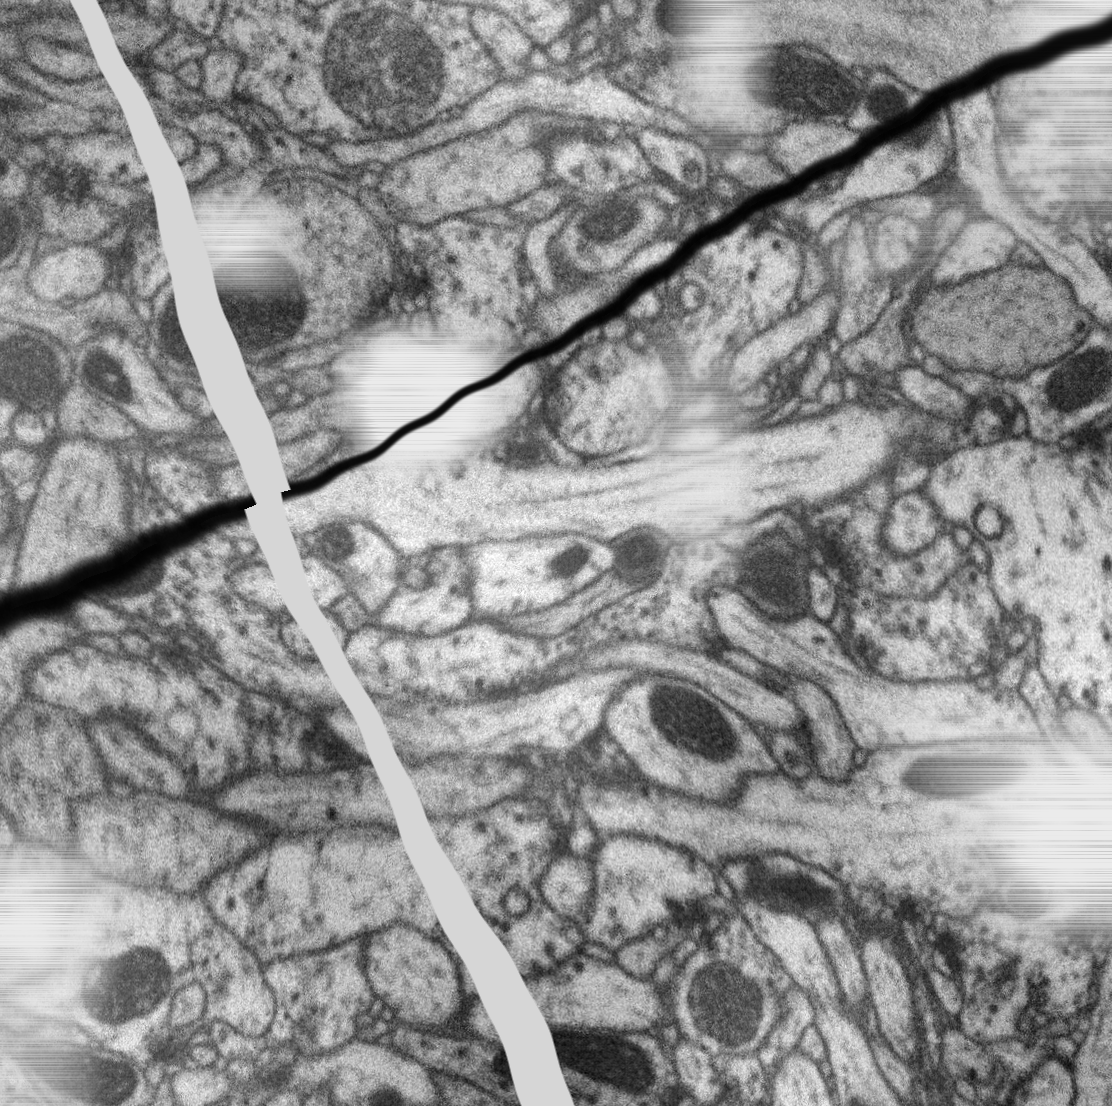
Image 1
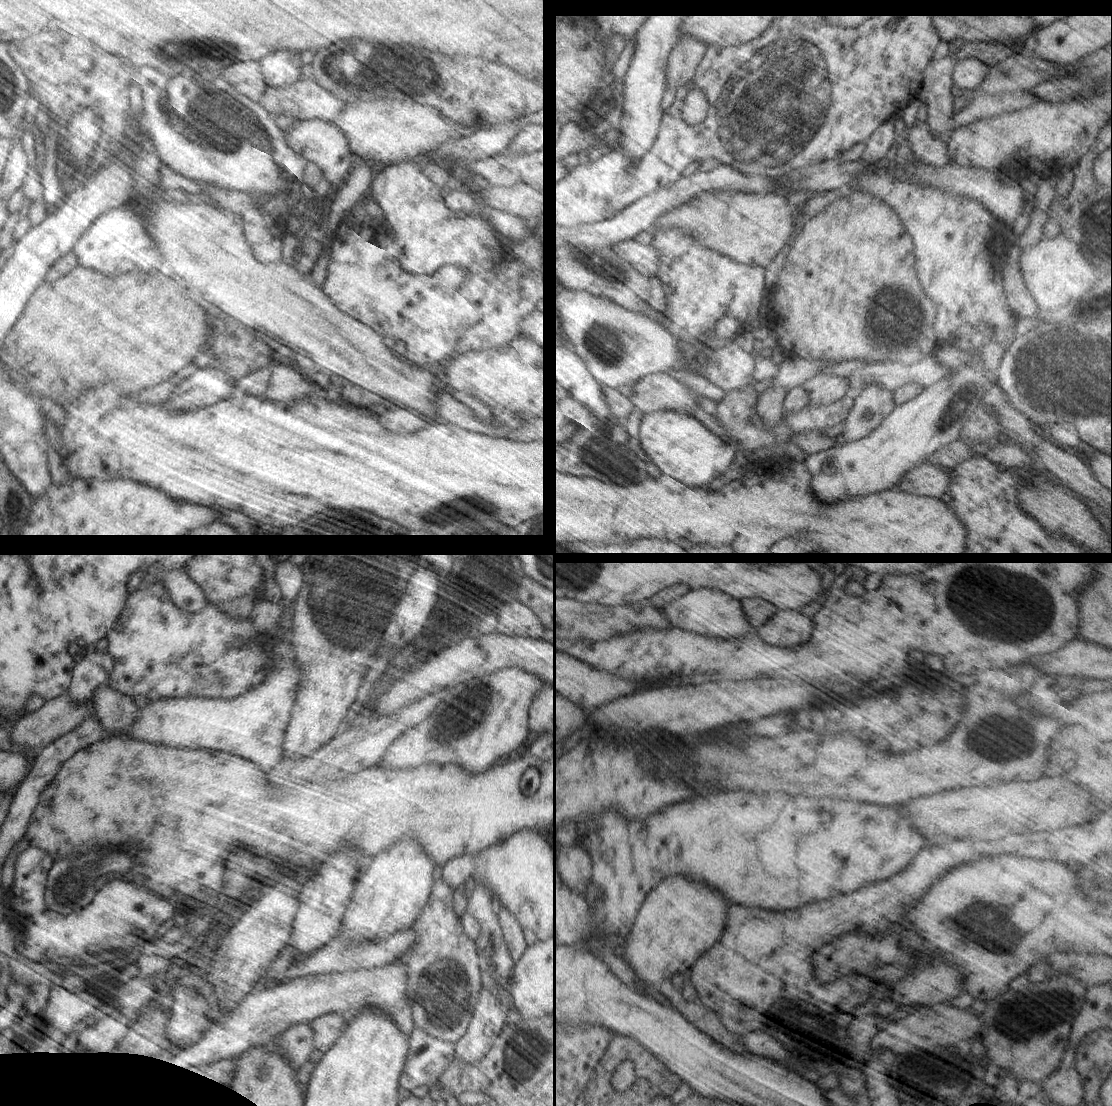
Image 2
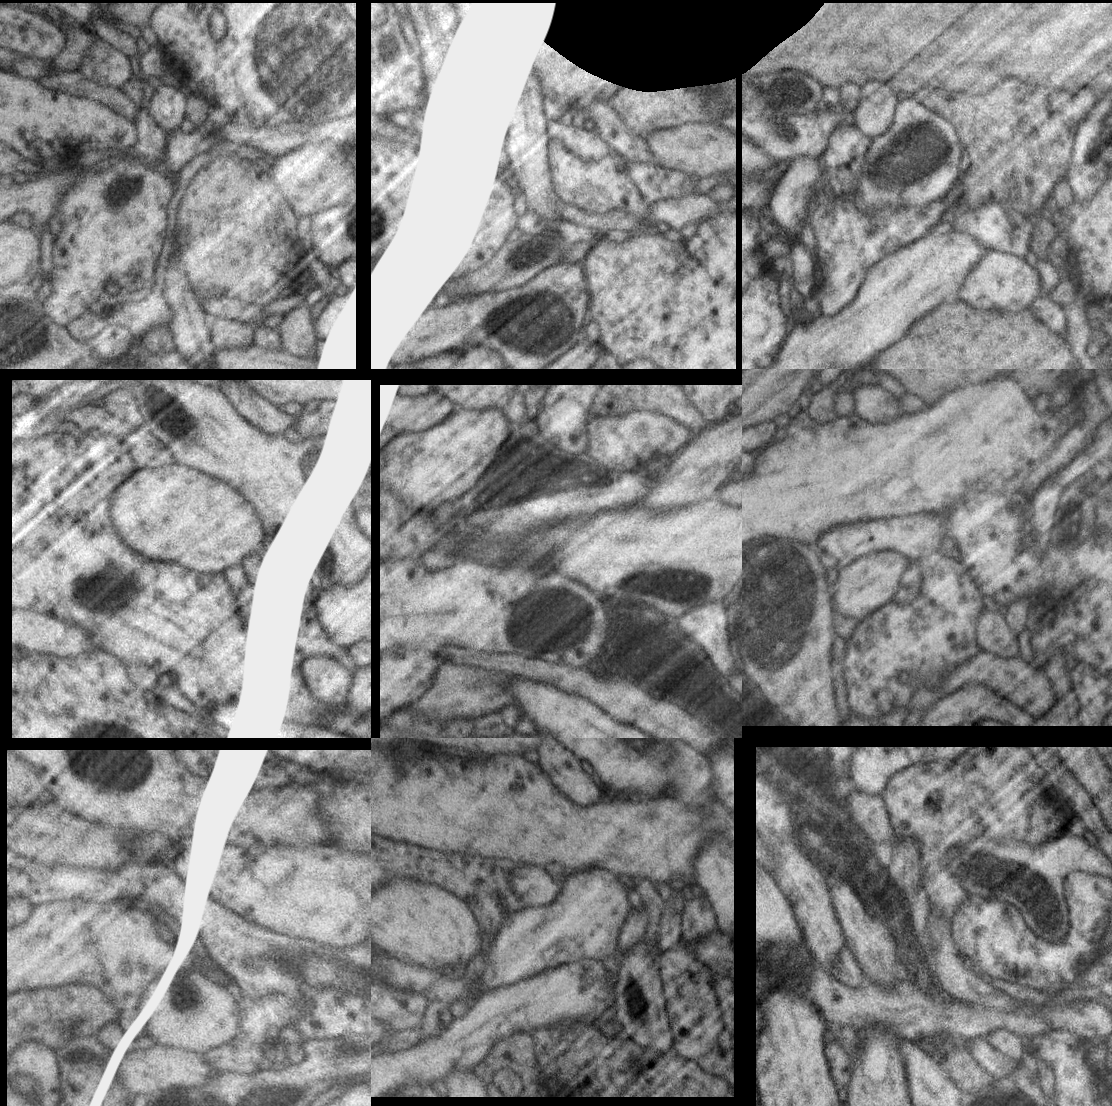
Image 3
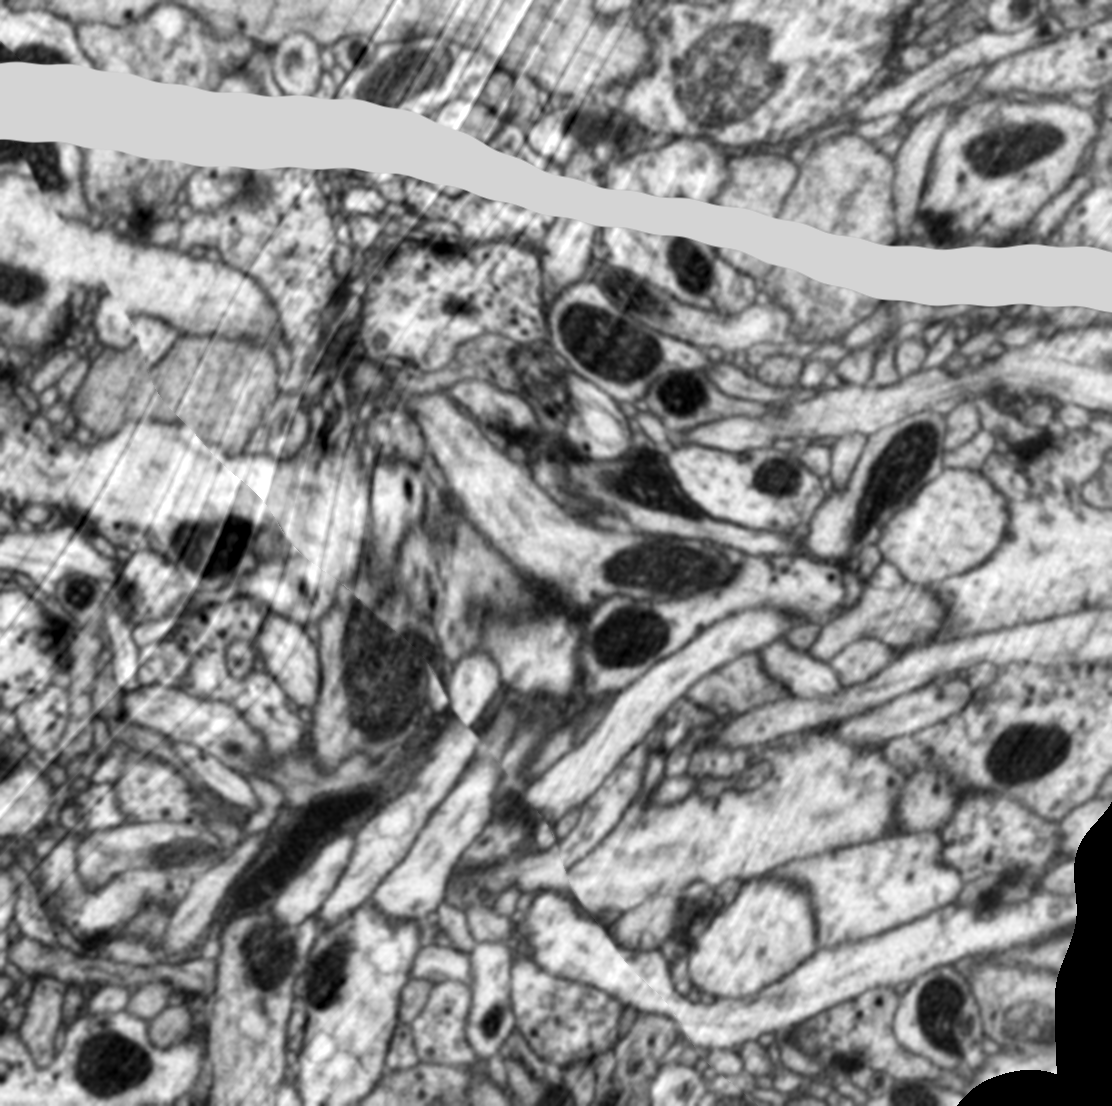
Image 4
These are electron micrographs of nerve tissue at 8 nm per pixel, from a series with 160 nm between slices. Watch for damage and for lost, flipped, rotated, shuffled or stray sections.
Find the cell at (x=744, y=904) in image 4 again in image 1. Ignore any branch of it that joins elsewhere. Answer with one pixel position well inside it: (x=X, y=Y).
(x=421, y=983)

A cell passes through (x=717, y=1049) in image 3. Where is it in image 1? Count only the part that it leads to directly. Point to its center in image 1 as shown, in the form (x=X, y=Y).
(x=745, y=1077)

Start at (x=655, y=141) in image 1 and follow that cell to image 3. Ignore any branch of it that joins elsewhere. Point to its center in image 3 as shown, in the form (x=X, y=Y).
(x=589, y=146)

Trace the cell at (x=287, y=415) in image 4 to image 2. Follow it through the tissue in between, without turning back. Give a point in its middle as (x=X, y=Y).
(x=204, y=388)

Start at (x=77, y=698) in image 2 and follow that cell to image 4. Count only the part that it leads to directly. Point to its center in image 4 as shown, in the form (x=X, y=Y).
(x=162, y=665)

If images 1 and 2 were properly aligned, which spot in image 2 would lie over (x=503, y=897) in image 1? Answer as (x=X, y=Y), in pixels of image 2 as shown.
(x=611, y=889)

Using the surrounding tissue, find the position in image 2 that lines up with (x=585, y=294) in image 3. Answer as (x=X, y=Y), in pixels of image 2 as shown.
(x=573, y=314)

